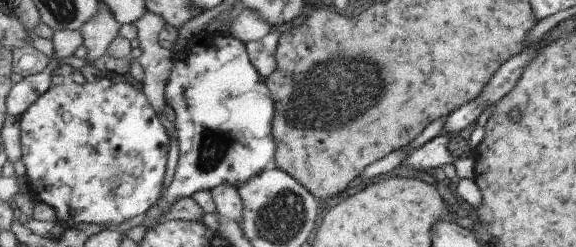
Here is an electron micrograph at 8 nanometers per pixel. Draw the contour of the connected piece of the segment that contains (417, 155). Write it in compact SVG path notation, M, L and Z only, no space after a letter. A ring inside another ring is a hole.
M441 133L423 147L411 151L402 165L411 167L411 169L429 171L435 169L435 167L445 167L447 164L454 164L461 159L461 156L454 157L451 155L451 151L449 151L450 140L451 133Z

